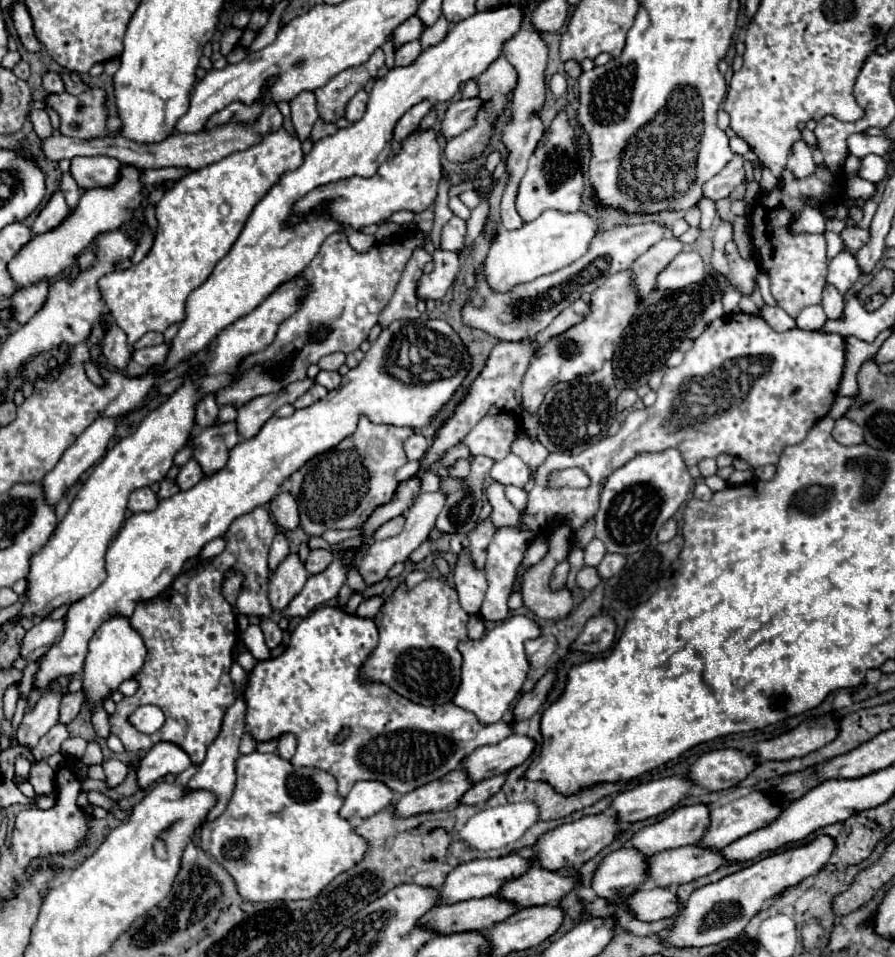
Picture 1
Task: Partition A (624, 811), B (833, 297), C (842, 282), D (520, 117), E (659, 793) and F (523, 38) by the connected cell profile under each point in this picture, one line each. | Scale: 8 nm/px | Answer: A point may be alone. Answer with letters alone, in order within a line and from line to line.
A E
B
C
D F

